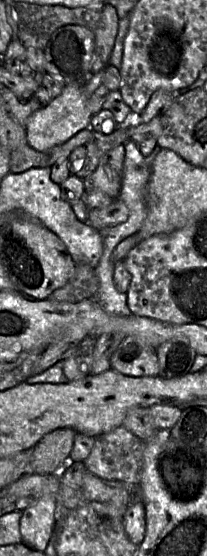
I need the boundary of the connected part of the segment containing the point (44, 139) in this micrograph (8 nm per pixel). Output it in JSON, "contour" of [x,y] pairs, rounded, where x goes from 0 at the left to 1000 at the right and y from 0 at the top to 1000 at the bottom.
{"contour":[[[314,153],[290,171],[256,176],[237,187],[169,200],[116,227],[130,261],[188,273],[217,273],[290,261],[382,236],[435,228],[440,205],[430,176],[396,156]]]}

